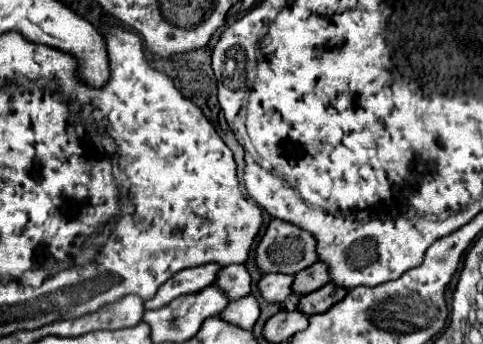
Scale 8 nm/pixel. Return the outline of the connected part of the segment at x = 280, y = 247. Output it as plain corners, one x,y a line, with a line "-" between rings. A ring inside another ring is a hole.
274,219
256,249
256,261
264,273
296,275
318,261
316,249
318,241
310,231

